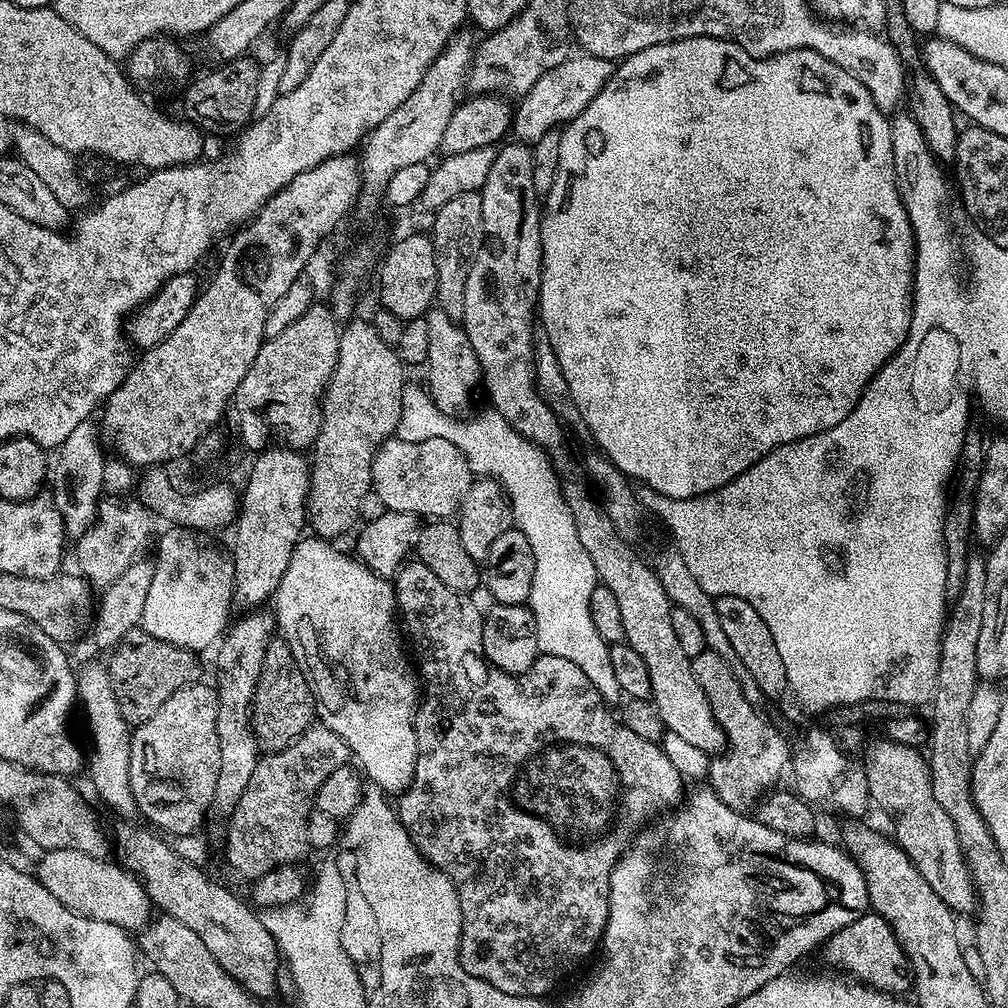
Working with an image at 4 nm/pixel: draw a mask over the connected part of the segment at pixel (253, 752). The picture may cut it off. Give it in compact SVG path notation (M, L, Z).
M248 610L243 613L240 621L233 623L225 631L215 645L216 652L216 729L218 730L218 750L220 751L220 765L218 766L218 781L215 786L215 798L213 811L222 813L222 816L231 815L234 806L242 796L242 791L249 785L250 778L254 774L254 766L261 755L261 748L256 739L256 733L252 731L252 709L256 699L256 687L258 678L262 674L262 662L266 654L268 641L273 639L277 631L276 618L268 610Z

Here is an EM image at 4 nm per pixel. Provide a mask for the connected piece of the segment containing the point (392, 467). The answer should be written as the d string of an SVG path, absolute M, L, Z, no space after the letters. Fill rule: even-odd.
M431 436L422 442L406 442L399 438L389 438L376 449L372 459L371 489L382 498L387 510L408 513L417 518L448 518L459 509L464 495L472 485L474 474L468 469L466 458L460 448L446 438Z

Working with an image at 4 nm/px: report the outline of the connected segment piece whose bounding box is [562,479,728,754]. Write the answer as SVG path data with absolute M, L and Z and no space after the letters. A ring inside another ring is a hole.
M565 479L562 484L564 501L566 506L570 506L570 514L574 518L576 543L579 551L588 555L588 564L597 572L597 581L605 584L618 602L624 640L638 652L650 674L651 704L660 715L665 729L706 753L723 753L728 739L722 726L718 726L718 718L714 718L714 710L710 710L706 694L702 694L702 686L698 686L698 678L694 678L692 657L682 651L674 634L672 601L666 590L662 590L662 582L658 582L649 561L645 557L643 560L635 552L637 549L626 543L618 530L614 530L614 522L610 522L604 513L603 504L594 495L593 489L581 480Z

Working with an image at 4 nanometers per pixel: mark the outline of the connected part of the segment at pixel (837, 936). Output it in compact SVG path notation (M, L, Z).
M869 910L854 922L850 922L850 926L835 932L829 940L824 941L823 952L825 962L832 967L829 969L839 970L851 979L875 988L878 992L903 997L913 991L910 962L894 930L877 912Z

